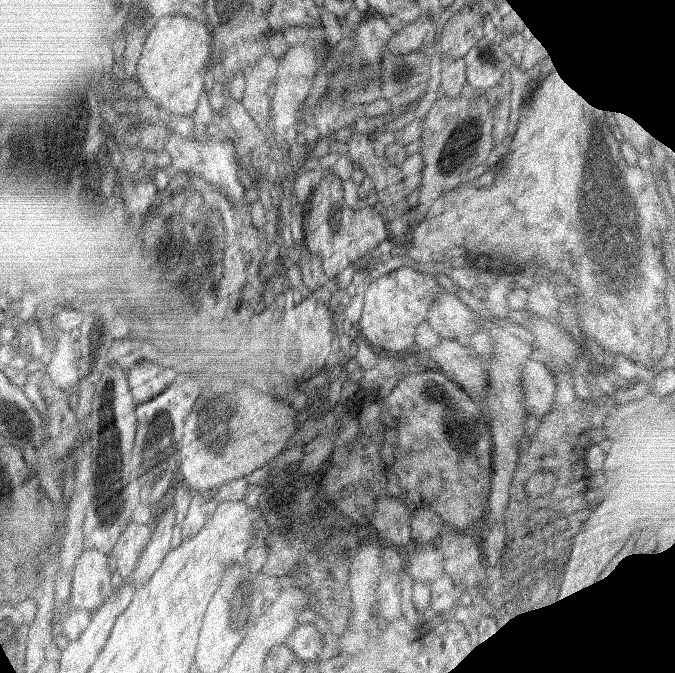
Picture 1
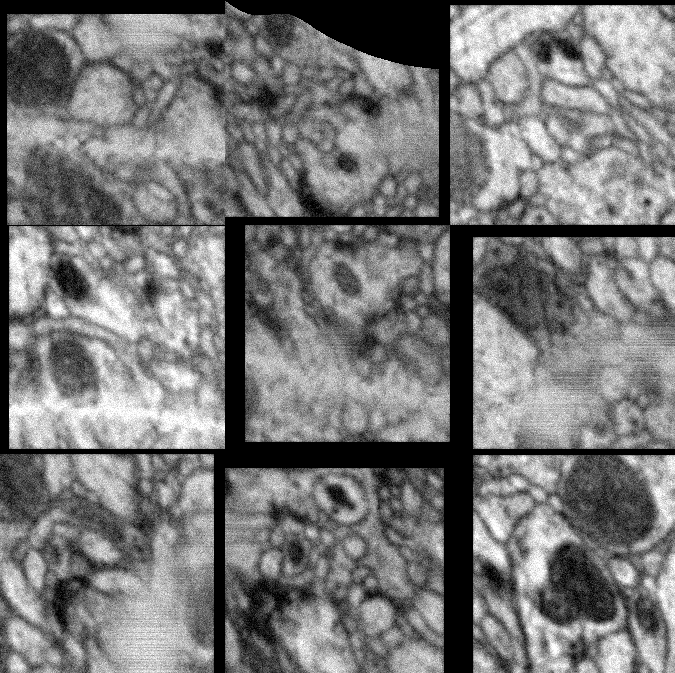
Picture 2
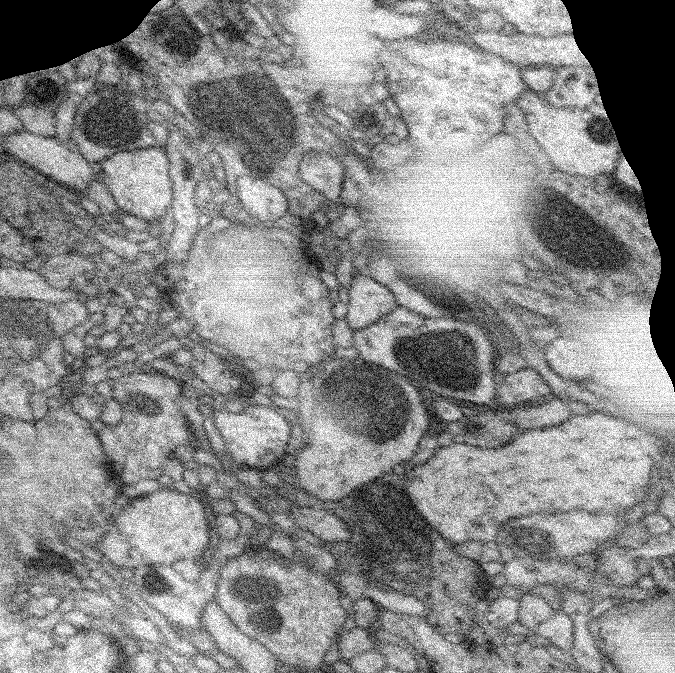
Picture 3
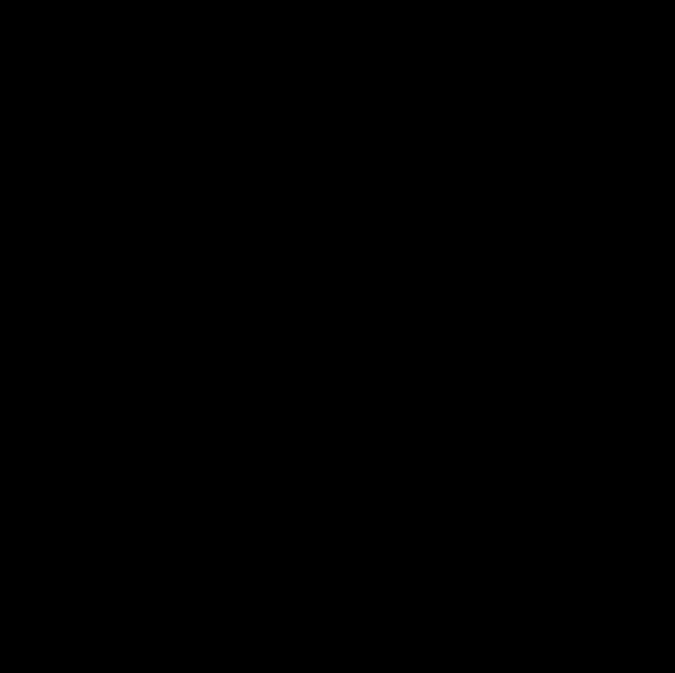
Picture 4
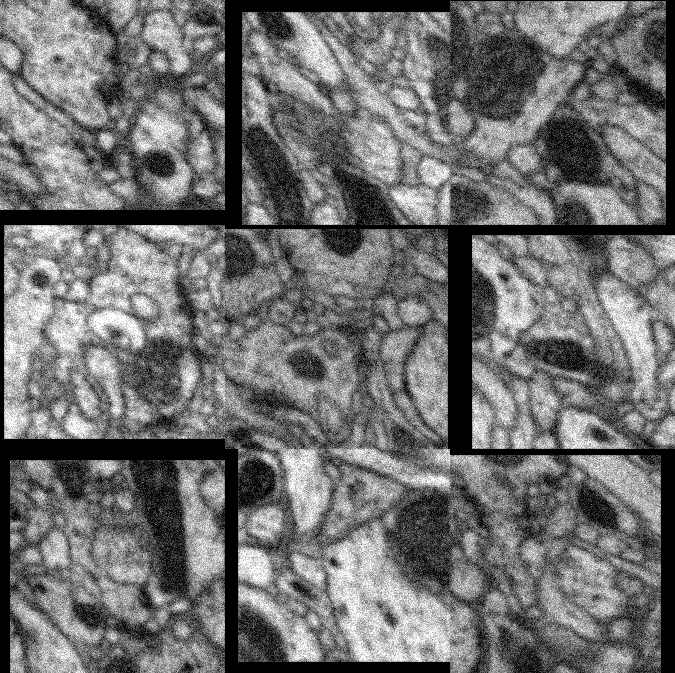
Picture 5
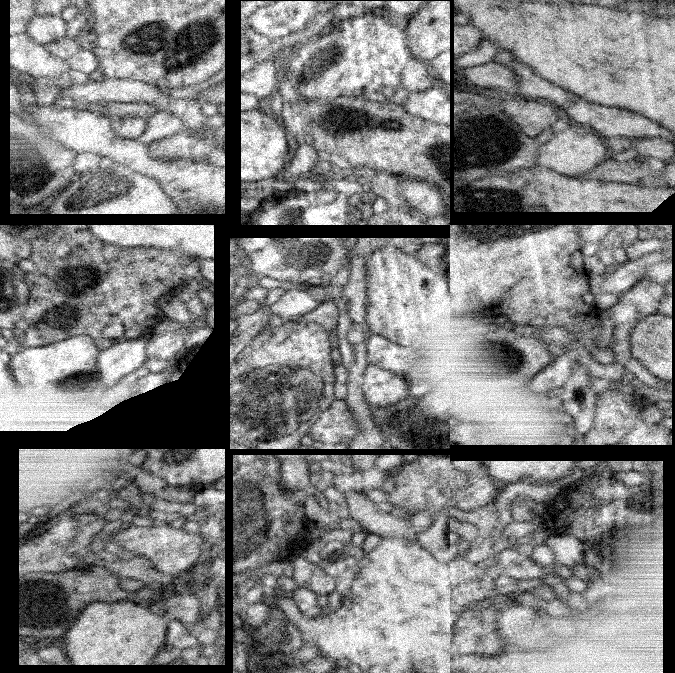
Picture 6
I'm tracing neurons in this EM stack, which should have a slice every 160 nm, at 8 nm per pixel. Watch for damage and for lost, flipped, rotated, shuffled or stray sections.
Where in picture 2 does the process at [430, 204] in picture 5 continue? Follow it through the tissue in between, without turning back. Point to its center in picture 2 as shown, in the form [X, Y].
[502, 514]

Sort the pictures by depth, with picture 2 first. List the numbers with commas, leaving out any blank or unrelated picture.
2, 3, 1, 6, 5

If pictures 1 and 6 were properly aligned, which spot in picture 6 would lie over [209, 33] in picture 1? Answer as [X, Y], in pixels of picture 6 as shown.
[87, 624]

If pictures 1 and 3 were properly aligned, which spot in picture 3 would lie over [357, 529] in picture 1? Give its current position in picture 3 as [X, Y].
[392, 588]

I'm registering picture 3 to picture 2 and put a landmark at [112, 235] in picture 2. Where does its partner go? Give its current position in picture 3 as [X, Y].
[130, 639]

